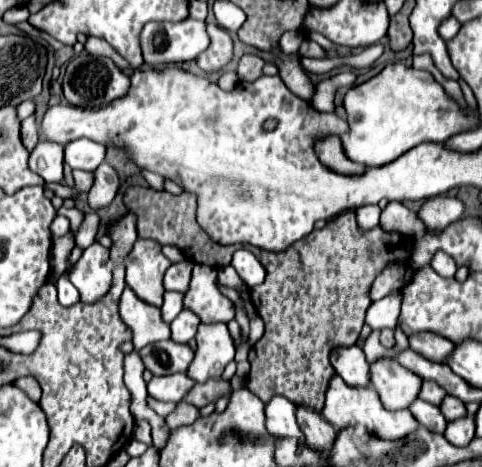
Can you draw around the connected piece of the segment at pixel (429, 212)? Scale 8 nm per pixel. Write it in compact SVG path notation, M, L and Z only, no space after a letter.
M436 196L422 204L418 210L418 218L424 222L426 230L444 230L448 224L456 222L464 216L464 204L458 198Z

